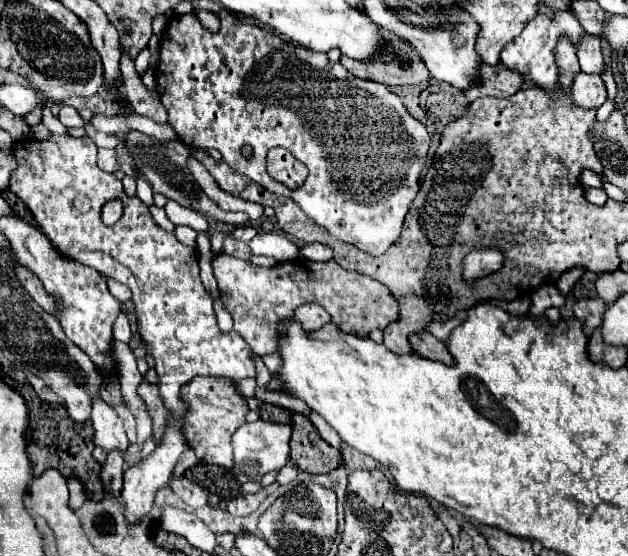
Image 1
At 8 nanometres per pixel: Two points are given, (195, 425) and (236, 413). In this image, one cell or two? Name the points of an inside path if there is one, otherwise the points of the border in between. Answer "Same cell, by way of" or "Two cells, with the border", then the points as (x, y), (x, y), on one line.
Same cell, by way of (216, 425)

